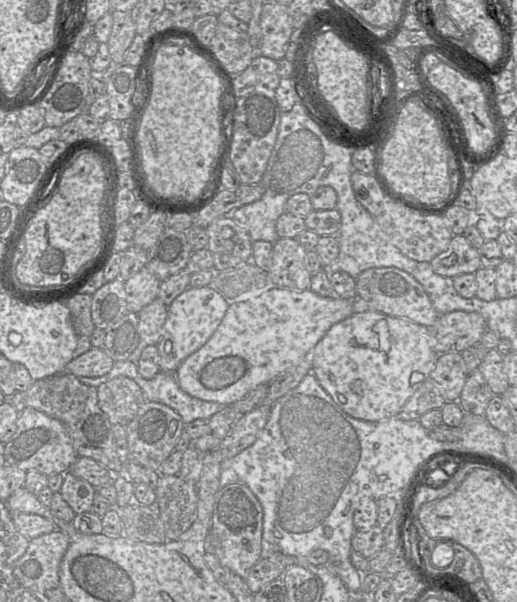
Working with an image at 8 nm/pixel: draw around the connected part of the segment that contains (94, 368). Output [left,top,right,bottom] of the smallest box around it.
[66,347,115,377]

